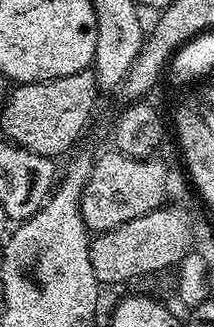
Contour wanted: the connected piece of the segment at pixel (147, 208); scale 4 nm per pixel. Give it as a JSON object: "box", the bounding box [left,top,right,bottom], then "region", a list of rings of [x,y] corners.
{"box":[81,149,169,232],"region":[[[109,149],[106,155],[100,156],[98,154],[96,156],[91,169],[91,177],[83,189],[83,197],[81,198],[81,216],[89,226],[90,232],[110,231],[135,217],[143,217],[147,213],[157,210],[166,202],[165,190],[169,187],[169,171],[159,160],[160,158],[157,157],[132,159],[116,149]]]}

